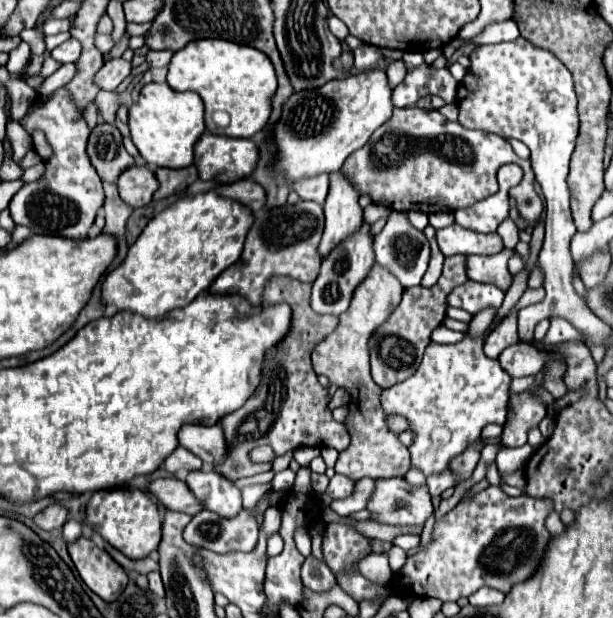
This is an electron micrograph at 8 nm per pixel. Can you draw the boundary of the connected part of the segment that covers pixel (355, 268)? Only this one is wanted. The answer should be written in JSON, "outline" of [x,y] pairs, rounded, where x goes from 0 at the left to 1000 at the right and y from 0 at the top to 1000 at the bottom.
{"outline":[[[591,358],[587,371],[577,377],[577,383],[561,387],[555,396],[548,396],[535,416],[525,419],[522,445],[512,455],[509,464],[509,500],[515,506],[535,506],[535,510],[555,510],[568,500],[571,484],[577,468],[587,461],[587,455],[600,445],[607,426],[610,426],[610,409],[607,409],[607,390],[610,380],[604,377],[604,364]]]}

